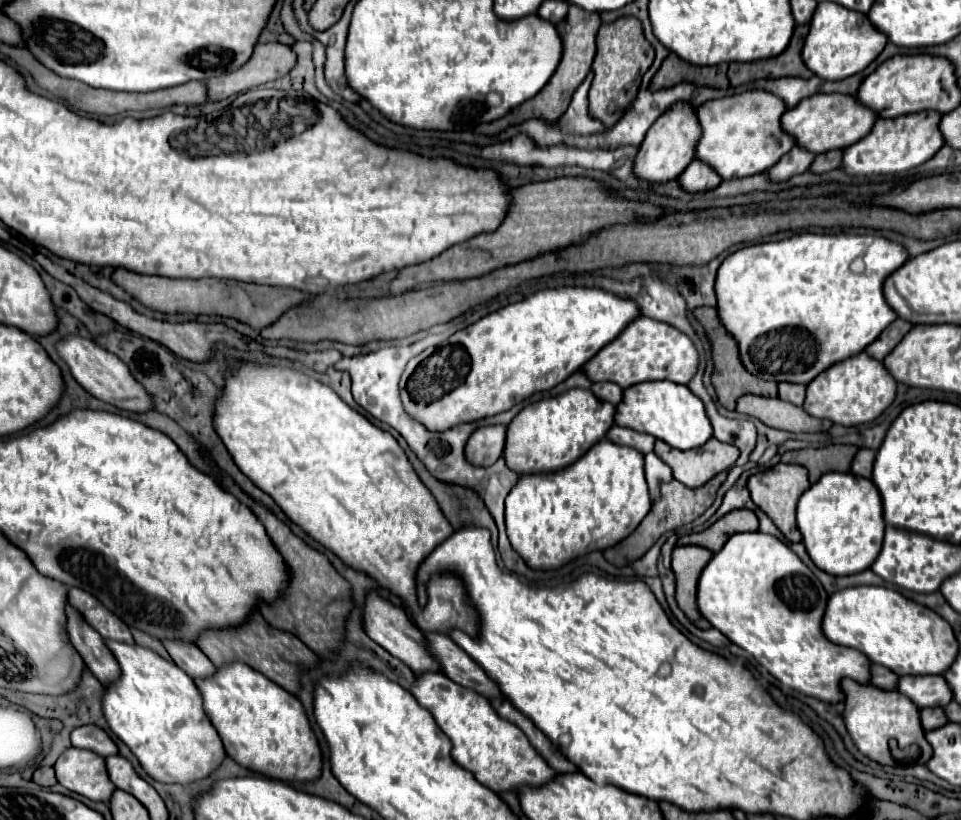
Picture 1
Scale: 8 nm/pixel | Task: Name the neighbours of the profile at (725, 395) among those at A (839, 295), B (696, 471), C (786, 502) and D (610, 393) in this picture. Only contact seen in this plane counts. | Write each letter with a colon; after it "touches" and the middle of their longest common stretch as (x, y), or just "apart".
A: touches (739, 350)
B: apart
C: apart
D: apart

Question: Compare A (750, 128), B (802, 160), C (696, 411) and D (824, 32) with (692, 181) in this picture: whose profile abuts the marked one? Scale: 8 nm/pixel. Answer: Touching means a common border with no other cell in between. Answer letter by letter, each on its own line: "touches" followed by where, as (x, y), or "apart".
A: touches (710, 167)
B: apart
C: apart
D: apart

